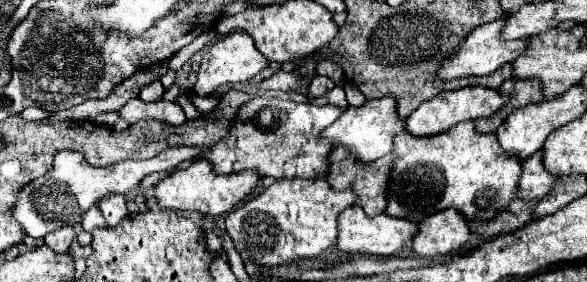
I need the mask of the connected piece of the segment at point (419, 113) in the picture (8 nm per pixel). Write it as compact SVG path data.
M467 86L467 88L459 88L459 90L451 90L451 92L441 92L435 98L423 102L407 120L405 120L405 128L409 134L413 136L435 136L441 134L445 130L449 130L451 126L465 122L465 120L477 120L477 118L487 118L491 114L495 114L499 108L503 108L503 104L509 100L507 94L493 90L493 88L483 88L483 86Z

